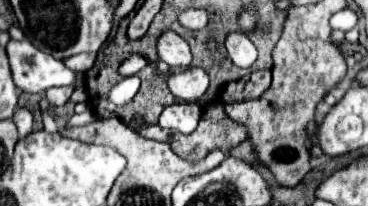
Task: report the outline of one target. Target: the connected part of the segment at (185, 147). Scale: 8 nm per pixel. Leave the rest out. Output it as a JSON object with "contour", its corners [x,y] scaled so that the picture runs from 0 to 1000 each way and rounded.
{"contour":[[[549,563],[538,621],[522,650],[489,650],[446,631],[435,612],[386,612],[380,660],[413,680],[446,680],[467,728],[500,777],[533,786],[554,767],[571,728],[598,709],[647,709],[674,670],[674,621],[663,602],[630,592],[614,563]]]}

